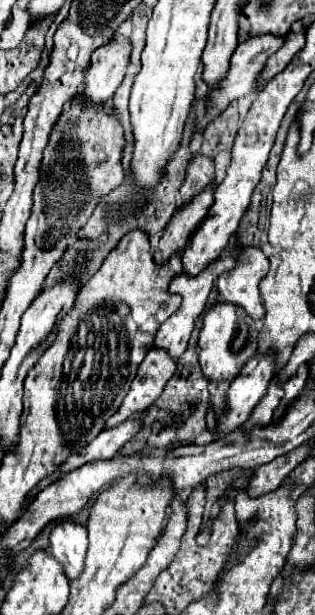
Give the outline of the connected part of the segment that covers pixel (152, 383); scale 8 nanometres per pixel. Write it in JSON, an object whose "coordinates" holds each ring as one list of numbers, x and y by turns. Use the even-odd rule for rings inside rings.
{"coordinates":[[150,350,138,368,136,380,132,382,128,396,122,400,120,408,108,418,108,424,104,424,104,428,114,428,114,424,120,424,120,420,128,420,128,416,136,416,144,408,148,408,152,400,160,396,174,370,176,362,168,358,164,350]]}

